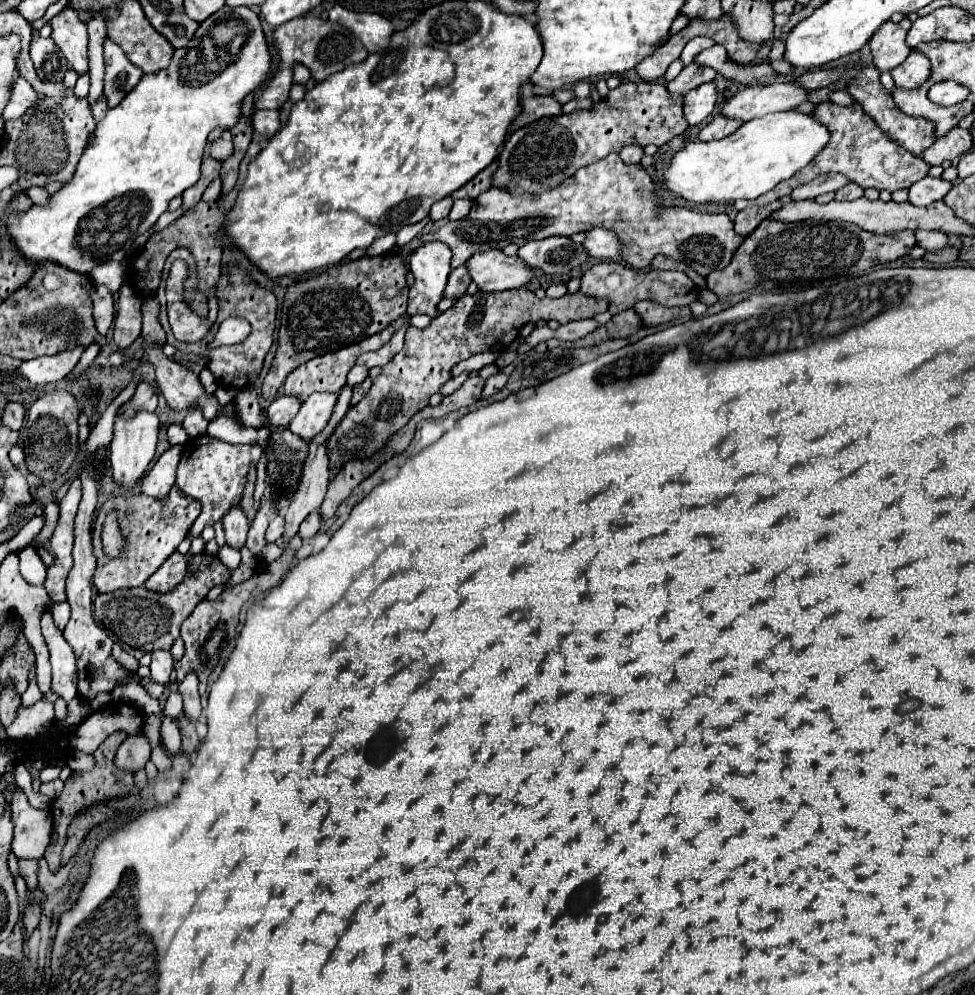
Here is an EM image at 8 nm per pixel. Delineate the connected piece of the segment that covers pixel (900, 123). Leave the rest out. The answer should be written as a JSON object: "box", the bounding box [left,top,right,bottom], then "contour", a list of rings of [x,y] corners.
{"box":[848,68,934,156],"contour":[[[864,68],[860,74],[856,74],[854,80],[848,84],[848,92],[876,120],[876,124],[882,128],[882,132],[888,138],[892,138],[898,146],[904,146],[908,152],[912,152],[916,156],[922,156],[924,150],[934,144],[934,136],[932,136],[932,128],[934,126],[930,126],[930,122],[926,122],[924,118],[914,118],[914,116],[902,114],[894,106],[894,100],[890,98],[890,94],[886,92],[886,88],[880,84],[880,72],[876,68]]]}

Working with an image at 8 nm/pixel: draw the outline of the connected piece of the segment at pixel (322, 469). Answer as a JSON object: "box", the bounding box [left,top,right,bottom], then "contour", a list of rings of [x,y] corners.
{"box":[282,386,352,544],"contour":[[[344,386],[344,388],[340,390],[338,404],[336,404],[336,408],[334,408],[334,414],[332,414],[332,418],[330,418],[330,422],[328,422],[326,430],[324,430],[324,432],[320,432],[318,436],[314,436],[314,438],[312,438],[312,442],[310,442],[310,452],[308,452],[306,466],[304,466],[302,486],[298,486],[298,494],[294,496],[294,502],[290,504],[288,512],[286,512],[286,526],[284,526],[284,536],[282,536],[284,544],[286,544],[286,542],[290,542],[290,540],[298,534],[298,526],[300,526],[300,522],[302,522],[310,512],[318,510],[318,508],[320,508],[320,504],[322,504],[322,500],[324,500],[324,494],[326,494],[328,484],[330,484],[330,470],[328,470],[328,462],[326,462],[326,446],[324,446],[324,442],[326,442],[326,438],[334,432],[334,426],[342,420],[342,416],[346,414],[346,410],[350,408],[350,396],[352,396],[352,388],[350,388],[350,386]]]}

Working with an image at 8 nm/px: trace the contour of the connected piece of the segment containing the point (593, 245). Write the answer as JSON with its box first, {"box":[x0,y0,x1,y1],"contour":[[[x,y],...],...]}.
{"box":[584,228,624,262],"contour":[[[592,228],[586,234],[584,248],[588,254],[600,262],[612,260],[612,262],[624,262],[624,250],[620,238],[614,234],[614,230],[606,228]]]}

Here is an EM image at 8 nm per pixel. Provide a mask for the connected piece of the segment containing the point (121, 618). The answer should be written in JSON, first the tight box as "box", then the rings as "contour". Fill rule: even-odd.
{"box":[98,554,230,652],"contour":[[[198,554],[188,560],[188,574],[170,594],[154,594],[144,586],[130,590],[116,590],[114,594],[98,594],[98,620],[124,644],[142,652],[170,650],[174,640],[180,636],[180,624],[192,614],[194,606],[200,604],[210,588],[226,584],[230,570],[218,560],[218,556]]]}

